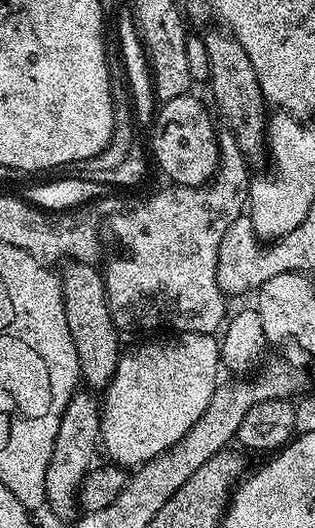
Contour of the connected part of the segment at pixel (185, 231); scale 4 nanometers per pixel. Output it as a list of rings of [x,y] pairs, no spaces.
[[[224,130],[219,133],[218,143],[220,146],[220,164],[216,167],[216,175],[208,181],[207,184],[201,184],[198,188],[181,188],[179,186],[167,186],[161,192],[153,194],[149,200],[141,202],[137,208],[132,208],[129,212],[120,212],[112,220],[112,232],[116,235],[118,243],[124,247],[125,256],[120,256],[117,260],[112,260],[108,264],[108,269],[103,269],[104,289],[106,290],[106,298],[108,299],[108,309],[112,315],[112,321],[116,324],[117,329],[121,333],[127,332],[152,332],[155,328],[172,328],[173,333],[177,332],[202,332],[205,334],[215,333],[216,327],[224,320],[224,303],[226,297],[224,292],[218,286],[218,278],[216,271],[218,270],[218,246],[222,242],[222,237],[226,235],[226,229],[230,227],[230,222],[234,222],[234,218],[245,215],[246,205],[248,203],[248,186],[250,183],[250,175],[248,176],[249,159],[244,157],[242,152],[238,150],[238,146],[234,142],[231,132]]]

